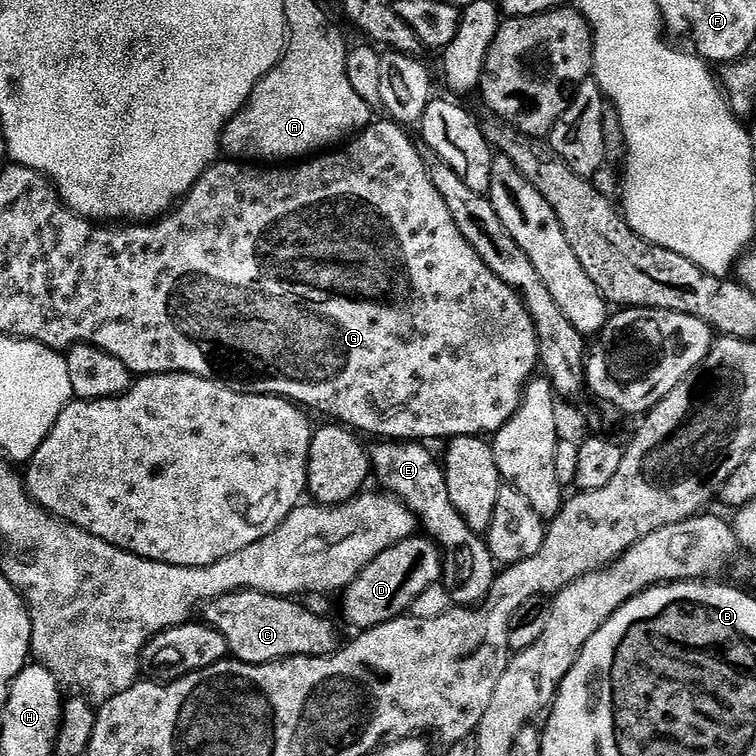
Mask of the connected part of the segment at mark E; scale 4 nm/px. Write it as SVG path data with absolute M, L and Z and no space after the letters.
M376 442L371 445L372 470L375 479L380 479L385 489L391 495L397 496L407 504L410 511L416 515L419 527L431 539L440 545L444 554L444 575L442 583L450 594L453 605L476 606L483 602L490 594L490 586L494 586L498 565L496 559L490 554L485 537L481 533L470 530L466 522L462 520L462 514L454 508L454 502L450 502L450 490L446 490L446 478L439 459L432 457L431 447L420 442Z

